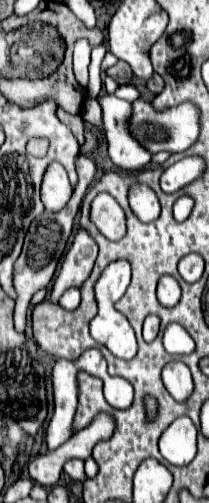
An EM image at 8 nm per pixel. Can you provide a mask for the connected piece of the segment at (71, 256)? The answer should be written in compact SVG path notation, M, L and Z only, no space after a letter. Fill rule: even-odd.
M78 227L76 237L74 237L74 241L64 257L62 267L60 267L60 273L50 289L48 301L58 303L60 295L68 287L72 287L72 285L80 287L88 279L88 275L94 267L96 255L98 255L98 243L88 235L88 231L84 227Z

